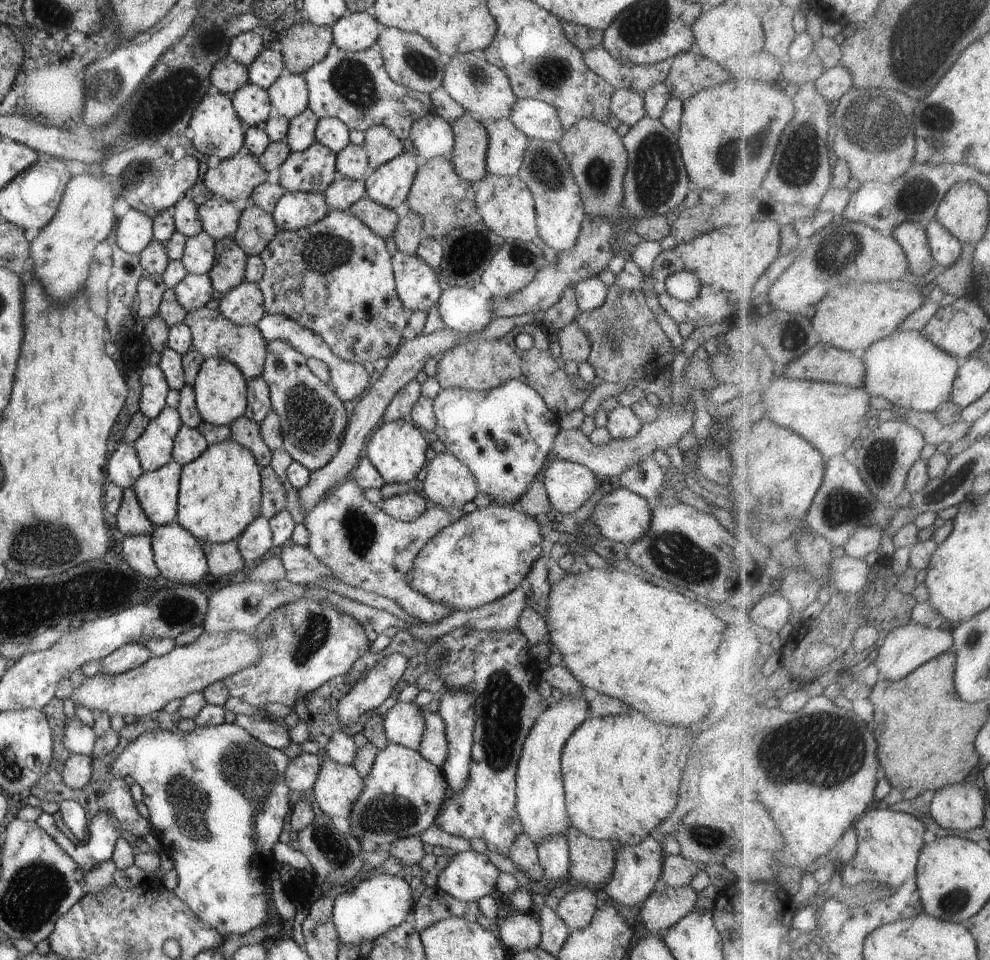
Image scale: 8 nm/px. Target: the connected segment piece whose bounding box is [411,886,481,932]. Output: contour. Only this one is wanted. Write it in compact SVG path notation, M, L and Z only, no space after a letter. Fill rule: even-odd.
M437 886L426 887L420 898L415 902L415 909L411 917L414 928L418 932L430 928L433 924L447 918L462 918L466 922L477 922L481 914L477 902L461 901Z

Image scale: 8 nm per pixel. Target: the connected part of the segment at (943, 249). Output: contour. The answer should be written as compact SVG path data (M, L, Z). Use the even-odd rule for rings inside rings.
M937 218L927 224L928 236L932 244L935 263L944 267L952 267L958 264L963 257L964 242L956 234L952 234Z

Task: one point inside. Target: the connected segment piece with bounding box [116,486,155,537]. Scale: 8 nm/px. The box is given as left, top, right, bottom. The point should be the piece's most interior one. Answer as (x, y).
(132, 522)

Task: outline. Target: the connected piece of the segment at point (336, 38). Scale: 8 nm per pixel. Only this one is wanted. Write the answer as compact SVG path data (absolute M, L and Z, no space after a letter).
M367 11L344 14L330 26L333 44L350 52L366 50L380 36L378 23Z

